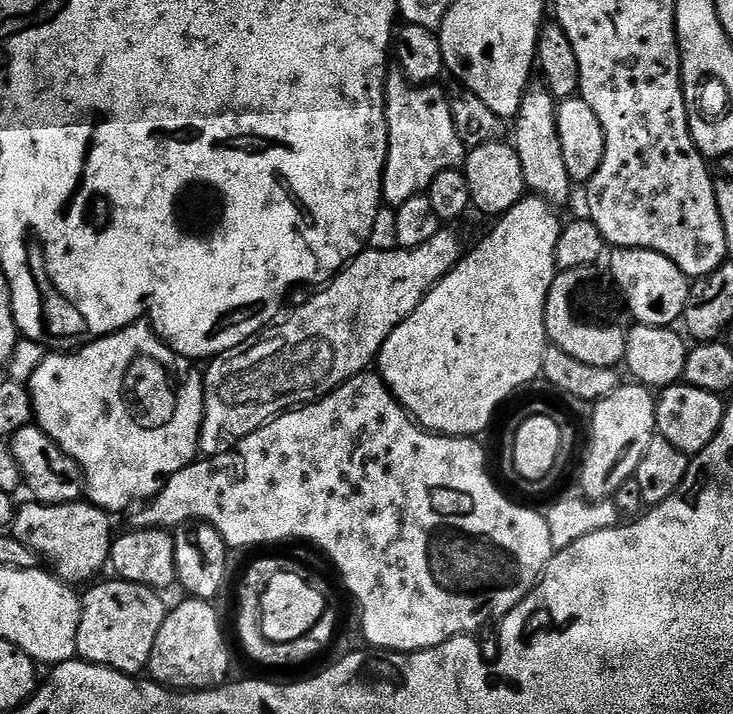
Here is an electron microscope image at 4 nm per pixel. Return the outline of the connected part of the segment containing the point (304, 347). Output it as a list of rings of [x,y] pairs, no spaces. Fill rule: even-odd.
[[[448,230],[434,234],[430,242],[422,242],[422,246],[417,248],[397,247],[391,252],[365,250],[331,283],[321,287],[317,291],[321,292],[308,304],[302,305],[277,332],[269,331],[256,342],[258,344],[253,343],[237,354],[213,359],[207,365],[208,372],[206,368],[203,373],[204,421],[200,427],[200,452],[205,457],[231,452],[239,440],[271,422],[281,412],[313,404],[315,400],[329,396],[359,372],[369,371],[388,335],[424,301],[425,295],[461,259],[460,240]]]

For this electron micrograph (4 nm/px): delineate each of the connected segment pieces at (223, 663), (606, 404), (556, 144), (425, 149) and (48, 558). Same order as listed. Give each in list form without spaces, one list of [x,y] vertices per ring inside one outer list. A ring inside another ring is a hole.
[[[184,598],[177,608],[169,611],[162,622],[162,630],[158,630],[158,638],[154,638],[154,650],[146,669],[155,683],[173,690],[211,690],[229,679],[232,656],[224,641],[224,628],[216,606],[206,600]]]
[[[624,382],[614,394],[595,401],[592,412],[592,433],[588,436],[588,453],[584,456],[584,465],[580,468],[580,488],[585,500],[607,500],[615,497],[618,486],[622,482],[633,479],[638,470],[638,462],[642,462],[642,454],[646,454],[646,446],[658,435],[656,430],[656,396],[653,389],[643,384]]]
[[[542,82],[529,83],[522,98],[522,106],[514,117],[510,128],[510,143],[522,162],[524,187],[529,193],[541,196],[553,206],[561,206],[572,196],[574,185],[570,174],[566,174],[566,161],[562,158],[562,142],[558,138],[556,110],[558,102]]]
[[[400,70],[389,71],[388,85],[384,87],[384,113],[388,123],[388,157],[384,167],[384,198],[388,206],[398,206],[410,198],[427,193],[443,171],[459,169],[466,159],[466,149],[458,130],[454,130],[454,118],[450,114],[448,92],[439,86],[421,86],[407,79]]]
[[[77,502],[75,504],[27,503],[21,503],[17,507],[16,516],[12,519],[10,525],[10,535],[18,538],[18,542],[22,542],[22,546],[30,546],[30,550],[34,550],[34,554],[38,554],[41,561],[65,584],[81,586],[80,584],[85,583],[84,585],[87,585],[99,577],[96,575],[103,568],[107,569],[109,567],[114,539],[114,531],[112,532],[113,517],[109,513],[103,512],[102,509],[87,502]]]

